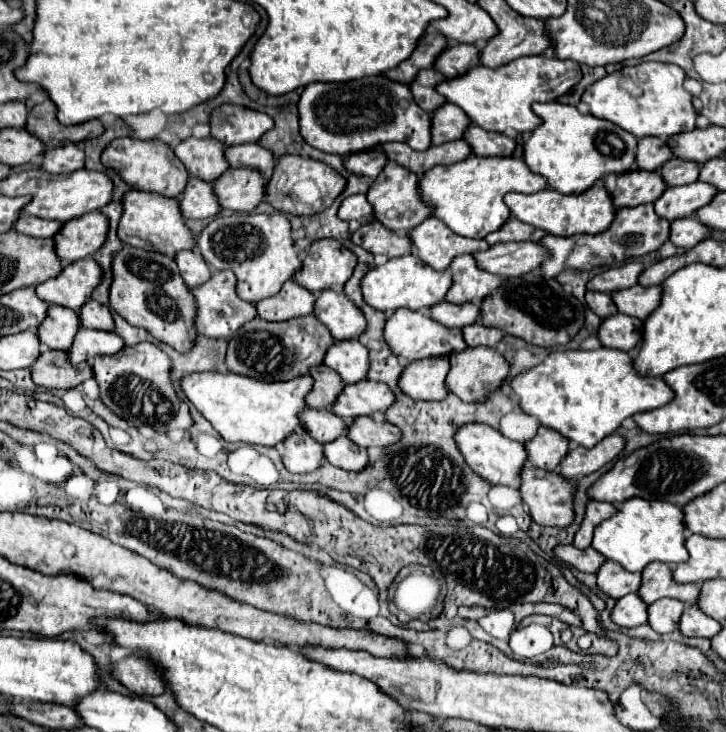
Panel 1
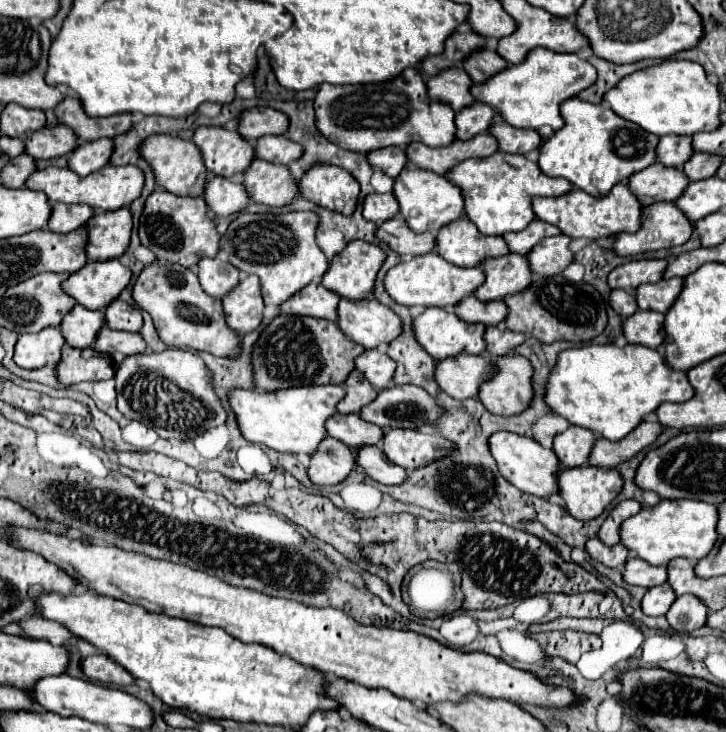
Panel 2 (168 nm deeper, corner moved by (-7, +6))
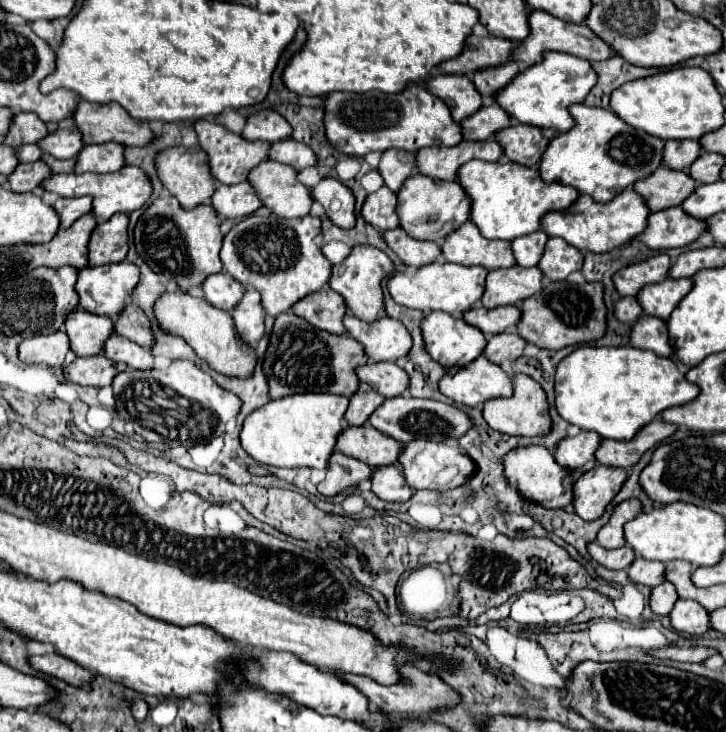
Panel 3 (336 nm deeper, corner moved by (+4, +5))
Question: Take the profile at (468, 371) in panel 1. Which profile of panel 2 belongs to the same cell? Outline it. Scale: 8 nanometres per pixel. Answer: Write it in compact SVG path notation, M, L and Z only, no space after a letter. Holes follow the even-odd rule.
M508 354L498 358L498 374L484 388L480 388L480 402L488 412L496 416L514 416L528 410L532 390L534 368L524 356Z

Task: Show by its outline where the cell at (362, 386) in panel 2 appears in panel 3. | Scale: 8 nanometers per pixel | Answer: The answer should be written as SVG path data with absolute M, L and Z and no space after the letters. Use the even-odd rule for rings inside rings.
M359 383L359 389L349 399L349 407L345 411L345 423L363 425L381 403L383 403L383 397L379 393L375 393L367 383Z

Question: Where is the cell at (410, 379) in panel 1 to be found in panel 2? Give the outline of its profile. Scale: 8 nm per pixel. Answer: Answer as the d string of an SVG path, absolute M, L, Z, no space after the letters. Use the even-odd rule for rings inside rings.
M460 354L436 364L436 382L452 398L476 398L480 386L496 374L496 362L490 356Z

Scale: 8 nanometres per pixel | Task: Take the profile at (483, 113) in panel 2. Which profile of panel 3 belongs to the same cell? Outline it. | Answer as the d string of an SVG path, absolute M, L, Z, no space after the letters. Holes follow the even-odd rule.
M491 103L489 107L481 107L475 115L463 119L461 133L463 133L463 139L483 141L483 139L491 137L493 133L497 133L499 129L509 127L509 123L511 123L509 115L505 115L505 111L501 111L501 107Z

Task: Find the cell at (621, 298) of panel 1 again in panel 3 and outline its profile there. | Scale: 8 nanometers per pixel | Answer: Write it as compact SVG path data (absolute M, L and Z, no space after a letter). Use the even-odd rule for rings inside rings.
M667 277L655 285L645 285L637 293L637 299L645 315L667 319L669 313L677 307L677 303L691 291L691 287L693 287L691 279L669 279Z

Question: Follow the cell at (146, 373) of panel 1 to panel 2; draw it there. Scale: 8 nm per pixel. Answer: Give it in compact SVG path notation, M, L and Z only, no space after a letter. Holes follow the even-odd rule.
M164 350L160 354L142 354L124 358L116 364L116 392L118 410L128 420L138 420L158 432L166 440L194 438L208 428L224 426L228 414L214 392L212 374L208 372L204 360L196 352L188 350Z

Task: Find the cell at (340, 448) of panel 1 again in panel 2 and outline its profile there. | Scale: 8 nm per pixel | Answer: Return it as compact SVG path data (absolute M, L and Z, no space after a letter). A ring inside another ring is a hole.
M364 446L364 450L358 450L358 466L362 466L372 480L386 486L400 486L408 478L408 472L388 462L378 446Z

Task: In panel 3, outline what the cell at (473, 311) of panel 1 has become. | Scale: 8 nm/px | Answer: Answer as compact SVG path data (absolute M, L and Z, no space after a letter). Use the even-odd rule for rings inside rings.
M505 305L505 307L495 307L495 309L485 309L485 307L473 307L465 311L463 319L465 323L481 329L485 337L503 333L507 329L513 329L519 321L521 311L515 305Z

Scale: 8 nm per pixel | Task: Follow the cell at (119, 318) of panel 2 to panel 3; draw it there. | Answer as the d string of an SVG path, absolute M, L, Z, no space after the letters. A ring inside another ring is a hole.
M133 303L121 311L121 315L115 321L115 333L121 337L127 337L141 347L151 347L153 335L151 335L151 321L145 317L145 313L135 307Z

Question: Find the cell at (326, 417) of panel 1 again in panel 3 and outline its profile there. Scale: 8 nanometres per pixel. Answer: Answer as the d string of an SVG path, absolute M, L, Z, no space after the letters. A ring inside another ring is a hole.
M345 427L337 437L337 451L355 457L369 467L377 465L393 465L397 461L401 443L381 435L375 427Z

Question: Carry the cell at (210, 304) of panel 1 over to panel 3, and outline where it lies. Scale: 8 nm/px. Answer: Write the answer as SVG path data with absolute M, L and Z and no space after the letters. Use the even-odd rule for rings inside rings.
M247 287L241 303L237 303L237 307L231 311L239 337L249 345L255 345L265 331L265 325L263 325L265 311L261 315L261 309L263 307L261 307L259 291L253 287Z

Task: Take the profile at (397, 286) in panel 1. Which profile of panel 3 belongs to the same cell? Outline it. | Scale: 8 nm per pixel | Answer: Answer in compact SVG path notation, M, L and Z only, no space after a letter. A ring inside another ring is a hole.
M433 261L433 263L427 263L419 269L415 269L413 273L403 271L403 273L389 277L387 289L389 289L391 297L395 299L395 303L399 303L399 305L419 309L423 313L445 311L445 313L459 317L467 309L471 309L475 305L475 301L481 299L483 289L485 289L485 275L487 275L487 269L483 269L483 267L465 267L465 265L447 263L447 261L445 263Z

